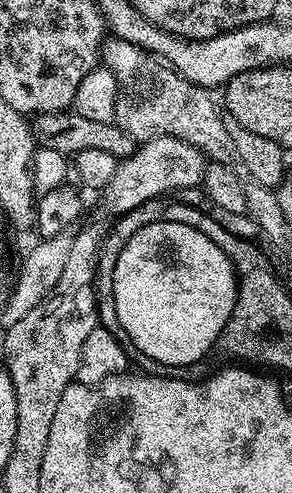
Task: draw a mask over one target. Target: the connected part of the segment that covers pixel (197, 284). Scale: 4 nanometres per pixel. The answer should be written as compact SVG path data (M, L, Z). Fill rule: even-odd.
M161 220L140 227L140 231L128 239L124 251L120 251L120 259L116 259L116 267L112 271L114 310L120 319L120 327L124 327L127 342L160 364L193 366L193 361L200 360L210 348L213 350L217 346L222 335L224 317L210 313L210 309L218 309L222 305L222 297L214 289L221 285L230 290L235 288L236 273L234 277L234 265L230 260L216 242L184 223Z

